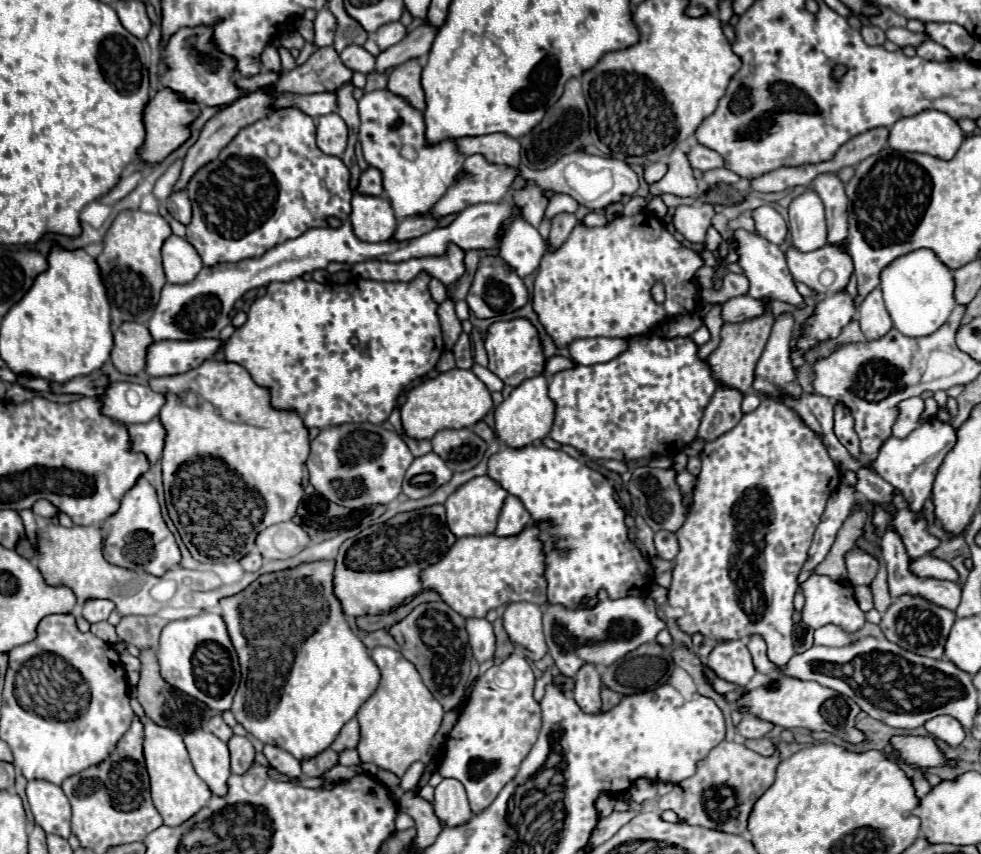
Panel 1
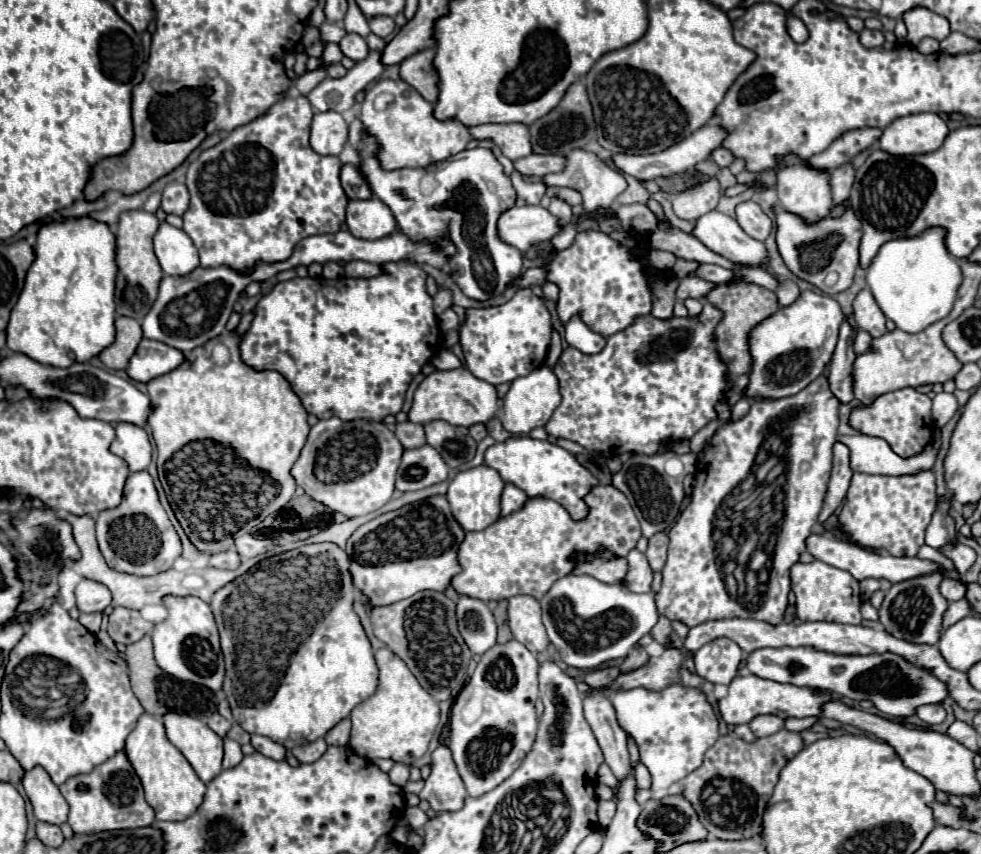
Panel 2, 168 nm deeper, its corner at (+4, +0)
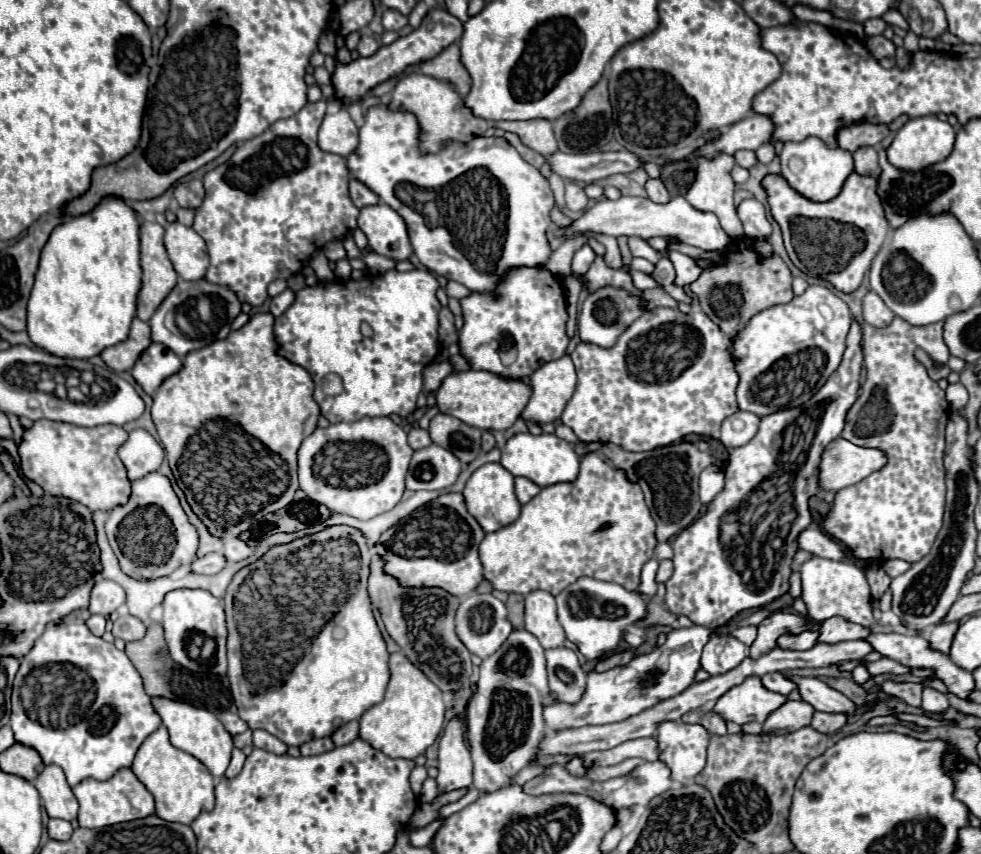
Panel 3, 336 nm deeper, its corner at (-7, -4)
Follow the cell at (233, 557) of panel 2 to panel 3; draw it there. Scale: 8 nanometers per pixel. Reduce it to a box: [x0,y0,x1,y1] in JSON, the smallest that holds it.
[193,553,227,575]

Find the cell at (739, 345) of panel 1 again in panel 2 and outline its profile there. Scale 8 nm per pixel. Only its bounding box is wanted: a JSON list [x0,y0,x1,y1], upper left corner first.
[706,279,780,375]

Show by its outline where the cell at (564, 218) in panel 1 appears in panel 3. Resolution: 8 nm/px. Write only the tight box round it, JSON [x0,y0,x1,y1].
[565,183,589,213]

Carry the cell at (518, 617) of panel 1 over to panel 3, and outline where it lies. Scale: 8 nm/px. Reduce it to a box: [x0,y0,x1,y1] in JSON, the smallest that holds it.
[525,591,565,649]

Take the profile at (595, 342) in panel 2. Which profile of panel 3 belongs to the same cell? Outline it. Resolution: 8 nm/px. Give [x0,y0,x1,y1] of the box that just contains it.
[579,287,643,347]

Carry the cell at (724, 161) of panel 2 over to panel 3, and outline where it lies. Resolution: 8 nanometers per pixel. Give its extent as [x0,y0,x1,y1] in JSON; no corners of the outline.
[733,151,757,169]

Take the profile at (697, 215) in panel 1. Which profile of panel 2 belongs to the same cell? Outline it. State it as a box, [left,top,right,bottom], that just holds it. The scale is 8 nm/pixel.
[674,179,720,221]

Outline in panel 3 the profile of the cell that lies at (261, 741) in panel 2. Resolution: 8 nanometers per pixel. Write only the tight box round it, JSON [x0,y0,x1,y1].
[253,729,287,755]

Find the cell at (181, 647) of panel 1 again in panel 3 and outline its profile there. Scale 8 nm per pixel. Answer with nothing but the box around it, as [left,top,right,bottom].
[163,589,227,675]

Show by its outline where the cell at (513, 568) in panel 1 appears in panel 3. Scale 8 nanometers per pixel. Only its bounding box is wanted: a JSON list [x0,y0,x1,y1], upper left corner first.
[479,453,655,597]

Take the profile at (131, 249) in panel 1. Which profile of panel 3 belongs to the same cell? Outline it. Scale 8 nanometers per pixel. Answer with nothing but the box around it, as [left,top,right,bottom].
[137,221,177,321]

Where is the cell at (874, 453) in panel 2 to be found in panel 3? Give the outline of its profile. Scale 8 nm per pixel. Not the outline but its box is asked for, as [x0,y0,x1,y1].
[819,437,887,491]

